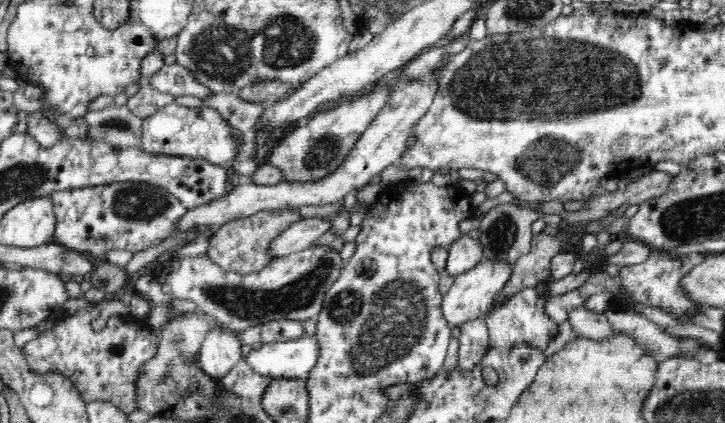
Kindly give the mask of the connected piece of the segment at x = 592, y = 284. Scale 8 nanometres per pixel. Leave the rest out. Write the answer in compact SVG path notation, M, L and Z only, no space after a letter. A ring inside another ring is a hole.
M668 250L661 252L654 252L648 260L640 264L633 264L630 266L623 266L619 268L617 277L612 277L606 271L593 273L584 286L576 288L563 295L552 295L547 297L544 302L546 307L546 315L554 320L556 324L562 324L567 320L566 313L569 313L572 308L579 304L585 304L586 299L592 294L601 294L602 292L610 292L614 304L622 304L622 302L633 302L634 304L644 304L644 306L652 306L652 308L660 308L662 312L666 312L668 316L679 320L680 322L689 322L688 314L692 314L694 310L701 309L698 303L694 303L688 293L684 291L684 287L680 285L682 276L686 276L695 266L692 255L674 255L669 253ZM620 292L628 294L629 299L622 299ZM623 300L623 301L622 301Z

